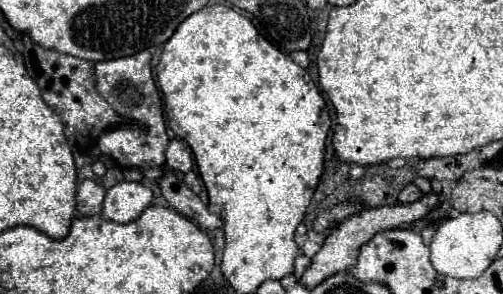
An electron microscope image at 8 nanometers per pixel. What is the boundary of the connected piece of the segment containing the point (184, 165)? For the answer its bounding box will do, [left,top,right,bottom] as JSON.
[166,138,194,172]

